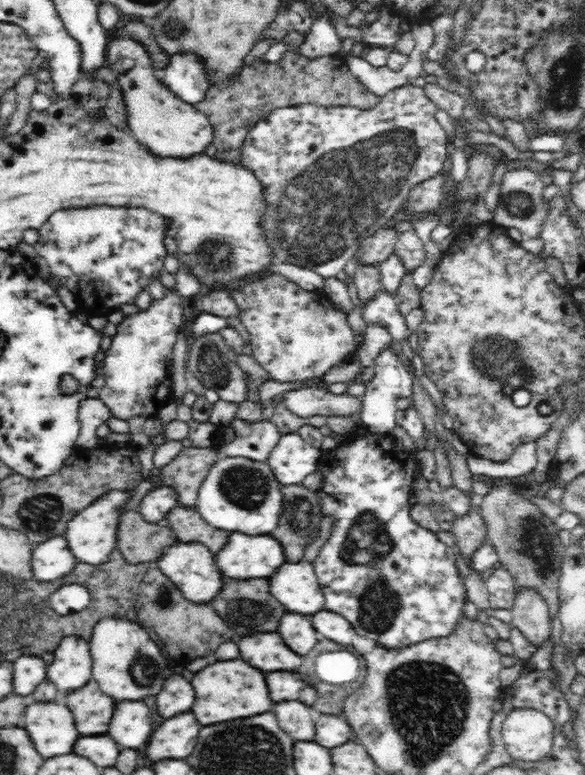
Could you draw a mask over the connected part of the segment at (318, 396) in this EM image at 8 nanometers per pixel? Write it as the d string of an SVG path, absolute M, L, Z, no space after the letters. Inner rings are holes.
M301 387L285 393L284 404L294 414L306 418L342 416L348 420L361 420L364 410L363 396L333 394L324 387Z

